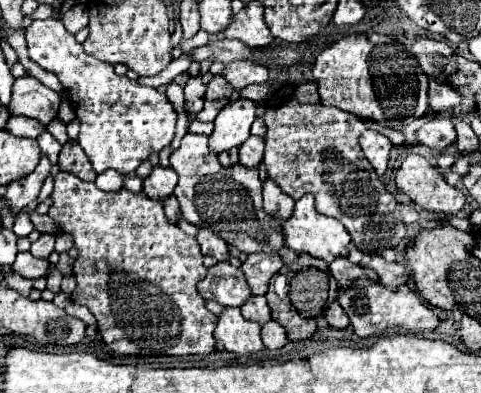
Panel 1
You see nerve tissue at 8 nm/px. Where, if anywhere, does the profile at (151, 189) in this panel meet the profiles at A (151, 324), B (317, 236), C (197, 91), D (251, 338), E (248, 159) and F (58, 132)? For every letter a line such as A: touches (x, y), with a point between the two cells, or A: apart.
A: touches (152, 198)
B: apart
C: apart
D: apart
E: apart
F: apart

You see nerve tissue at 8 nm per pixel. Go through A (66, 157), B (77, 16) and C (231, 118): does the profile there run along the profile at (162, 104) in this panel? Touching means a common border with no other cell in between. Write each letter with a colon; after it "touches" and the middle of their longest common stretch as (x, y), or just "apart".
A: touches (87, 157)
B: touches (65, 28)
C: apart

